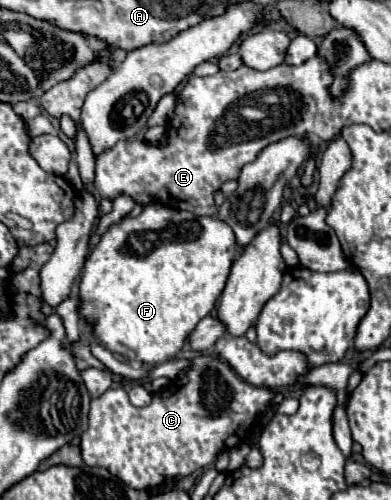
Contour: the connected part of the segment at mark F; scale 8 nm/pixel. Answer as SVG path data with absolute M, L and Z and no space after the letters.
M147 205L141 215L125 217L119 225L109 227L101 243L89 253L79 283L81 315L95 323L93 331L111 353L155 365L171 361L183 349L195 325L215 307L237 251L235 233L219 217L197 217L167 205Z

